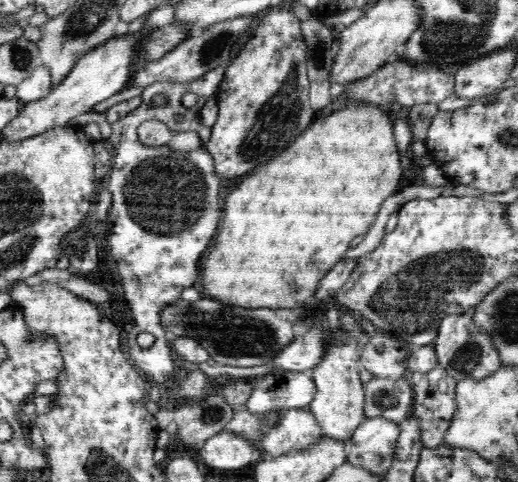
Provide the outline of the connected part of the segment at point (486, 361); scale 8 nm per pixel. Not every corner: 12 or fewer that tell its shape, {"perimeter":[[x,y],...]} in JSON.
{"perimeter":[[472,310],[446,316],[438,366],[417,385],[413,413],[426,448],[442,443],[456,413],[457,381],[500,366]]}

